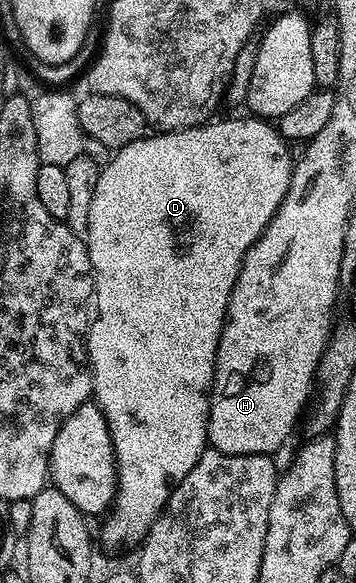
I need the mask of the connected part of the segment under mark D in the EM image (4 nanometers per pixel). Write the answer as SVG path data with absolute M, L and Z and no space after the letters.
M249 117L250 119L222 119L219 123L215 121L207 121L200 127L186 127L182 131L163 131L161 133L147 133L141 139L132 141L128 145L117 148L113 152L114 155L98 172L98 180L96 181L96 194L92 196L92 205L88 213L88 225L86 226L86 248L90 254L90 270L94 276L94 298L93 306L98 306L98 316L95 317L94 323L89 324L88 330L84 335L86 345L86 358L90 368L90 381L92 384L92 399L98 404L98 408L104 413L106 424L110 430L112 437L112 445L114 446L114 463L118 467L118 490L114 493L114 501L109 511L105 512L102 523L102 539L110 547L122 547L125 543L141 544L145 540L149 529L153 522L156 521L161 514L166 500L176 490L182 479L193 466L200 461L201 454L208 448L208 421L210 420L210 392L214 386L214 362L216 361L216 353L218 352L218 342L220 341L220 333L222 326L226 320L226 310L228 309L228 301L232 297L232 289L236 285L236 277L242 268L242 259L248 253L250 246L262 236L262 231L270 224L272 217L276 213L276 209L282 203L283 197L288 193L288 185L290 184L290 172L292 170L292 155L290 159L291 148L288 146L287 140L282 138L282 134L278 132L277 126L273 122L267 121L261 117Z

